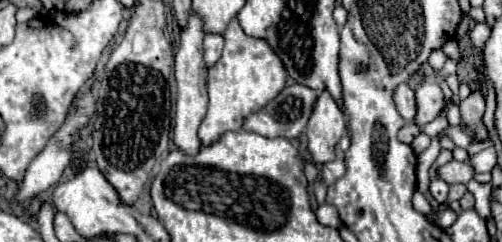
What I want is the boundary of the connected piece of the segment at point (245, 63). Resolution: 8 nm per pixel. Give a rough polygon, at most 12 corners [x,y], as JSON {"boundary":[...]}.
{"boundary":[[229,21],[209,67],[199,139],[209,145],[275,99],[285,65]]}

